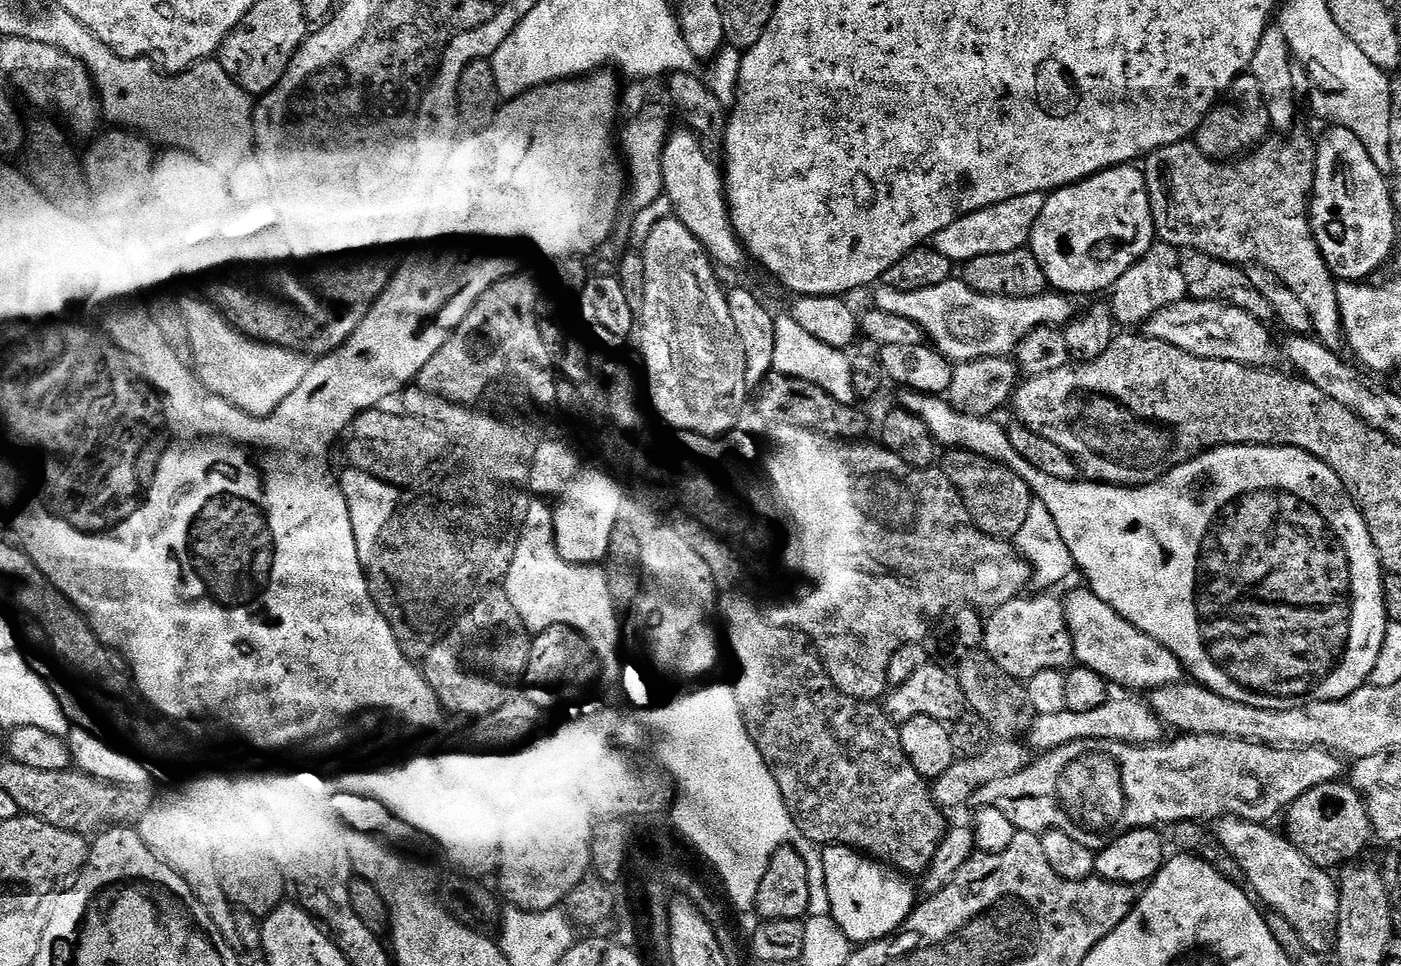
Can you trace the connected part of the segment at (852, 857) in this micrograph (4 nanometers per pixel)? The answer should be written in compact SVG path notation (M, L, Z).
M828 846L823 849L824 873L826 874L826 886L824 890L829 892L832 906L831 917L838 922L838 926L846 934L846 938L856 946L875 944L876 941L887 940L905 923L914 909L916 892L911 888L909 881L903 875L889 869L888 865L871 859L854 848L841 848Z

